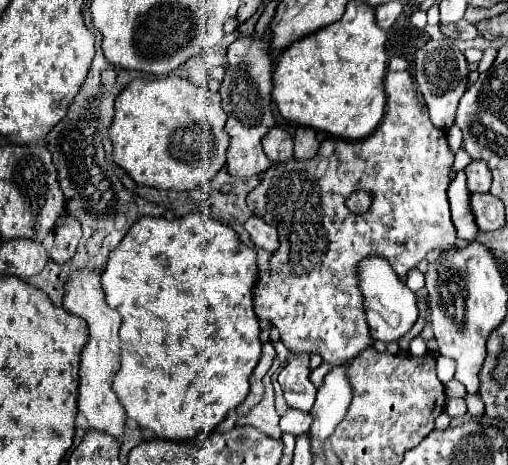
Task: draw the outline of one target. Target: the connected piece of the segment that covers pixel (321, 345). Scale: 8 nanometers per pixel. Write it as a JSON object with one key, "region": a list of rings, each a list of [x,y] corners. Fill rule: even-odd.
{"region":[[[388,72],[386,74],[386,114],[380,122],[380,126],[364,140],[342,140],[342,138],[330,138],[326,142],[322,142],[320,150],[316,152],[314,158],[310,160],[298,160],[298,162],[292,162],[286,160],[286,162],[276,162],[270,166],[270,170],[262,172],[262,180],[260,184],[248,194],[246,202],[248,202],[248,208],[260,216],[262,220],[266,220],[270,226],[274,226],[278,230],[278,250],[270,256],[270,274],[266,276],[266,280],[260,276],[256,288],[254,288],[254,310],[258,314],[260,320],[268,320],[272,322],[278,332],[280,332],[280,340],[282,344],[290,350],[290,352],[306,352],[306,354],[320,354],[324,362],[328,364],[334,364],[334,366],[340,366],[340,364],[348,364],[350,360],[354,360],[354,356],[358,356],[364,348],[368,348],[374,340],[370,338],[370,332],[368,332],[368,324],[366,324],[366,318],[364,318],[364,310],[362,310],[362,296],[358,292],[358,286],[356,286],[356,264],[366,258],[366,256],[372,256],[372,254],[382,254],[386,260],[390,260],[392,268],[396,270],[398,276],[406,276],[406,272],[410,268],[416,268],[428,252],[432,252],[432,248],[440,248],[440,250],[446,250],[446,248],[452,248],[458,244],[458,236],[454,234],[454,224],[450,220],[450,206],[448,206],[448,198],[446,198],[446,190],[448,190],[448,184],[450,184],[450,168],[452,168],[452,162],[454,162],[454,154],[452,150],[448,148],[448,142],[446,142],[446,134],[436,128],[430,118],[428,118],[428,112],[422,108],[420,104],[420,96],[418,96],[418,90],[416,90],[416,84],[414,84],[414,78],[408,74],[408,72]],[[358,190],[366,190],[372,194],[372,206],[370,206],[370,212],[362,212],[362,214],[354,214],[346,208],[346,200],[352,192],[358,192]]]}

